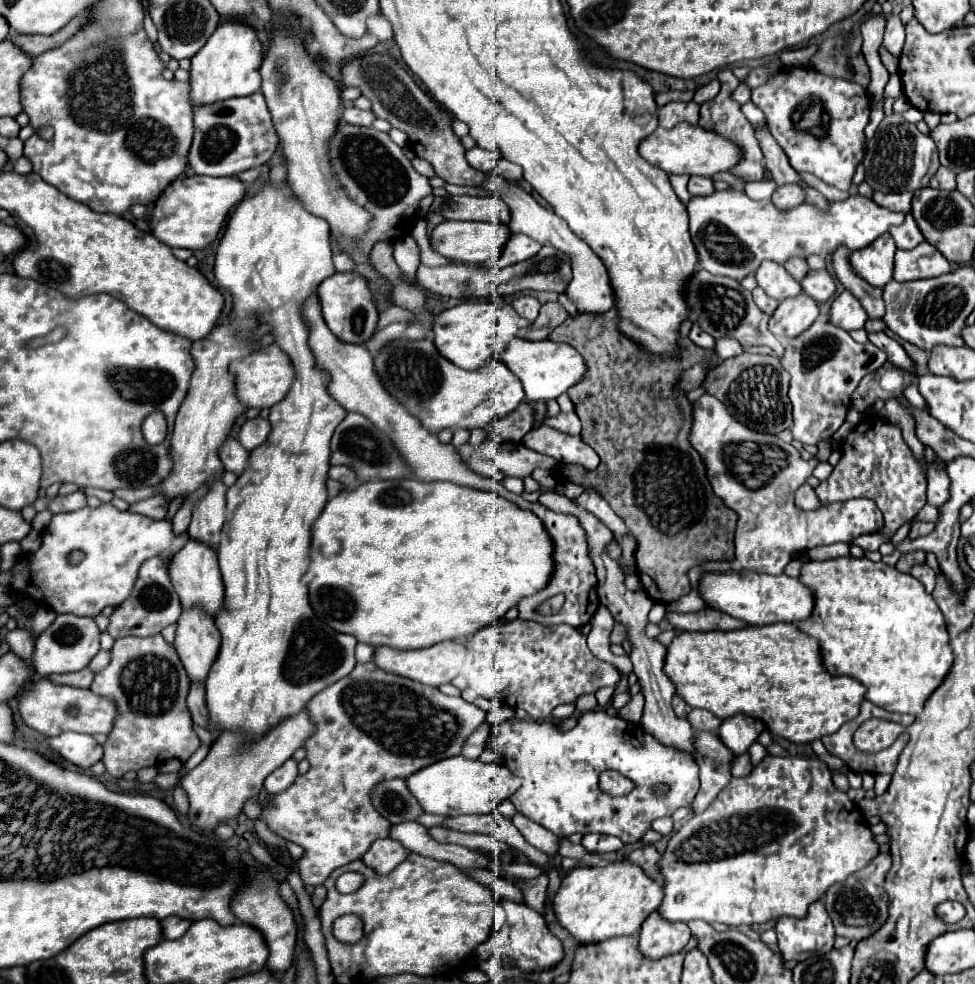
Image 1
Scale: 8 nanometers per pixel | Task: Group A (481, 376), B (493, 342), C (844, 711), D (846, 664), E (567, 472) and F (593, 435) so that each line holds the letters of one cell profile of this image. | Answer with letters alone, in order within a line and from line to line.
A
B
C
D
E F

